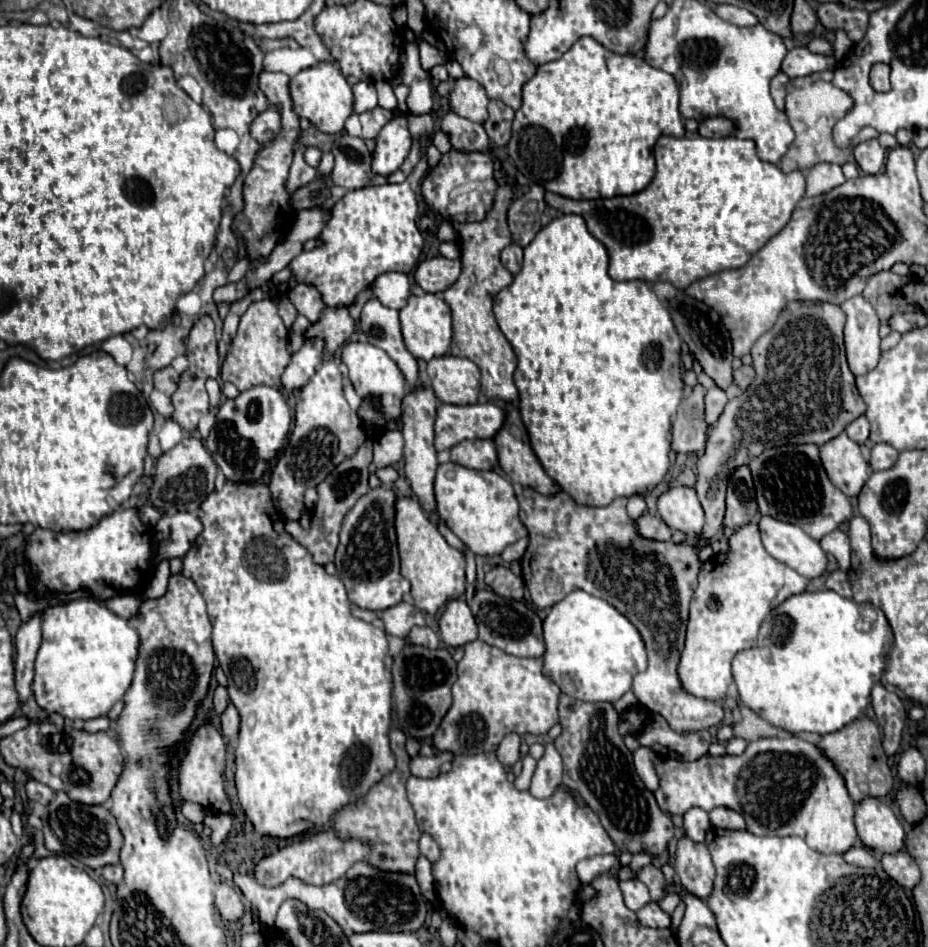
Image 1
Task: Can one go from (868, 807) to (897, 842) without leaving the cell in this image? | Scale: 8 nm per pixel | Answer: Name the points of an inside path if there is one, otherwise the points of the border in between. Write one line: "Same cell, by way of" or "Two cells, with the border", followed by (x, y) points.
Same cell, by way of (878, 832), (886, 843)

